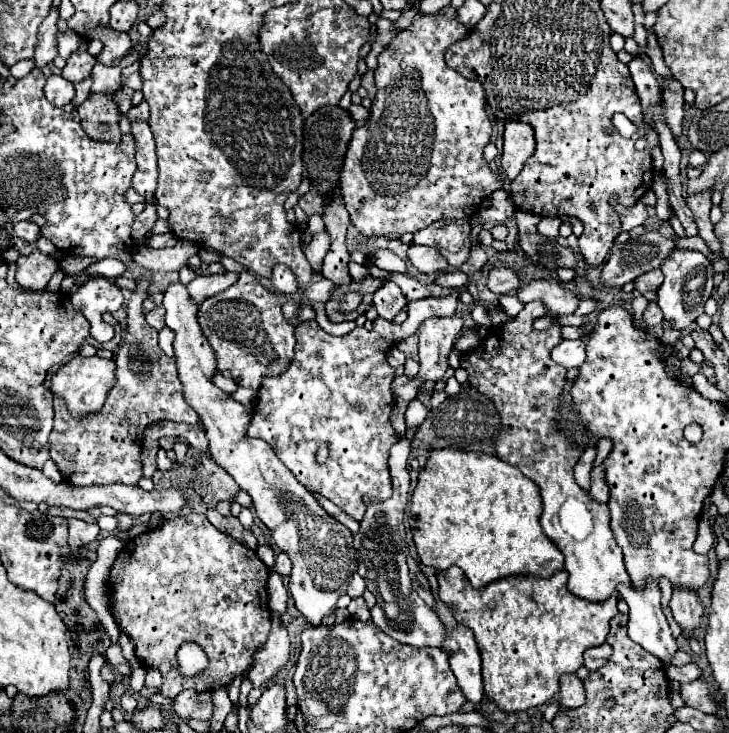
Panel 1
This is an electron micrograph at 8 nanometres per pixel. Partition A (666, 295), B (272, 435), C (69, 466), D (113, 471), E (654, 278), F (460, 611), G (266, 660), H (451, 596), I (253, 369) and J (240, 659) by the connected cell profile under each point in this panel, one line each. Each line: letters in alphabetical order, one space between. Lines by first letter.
A
B
C D
E
F H
G
I
J

